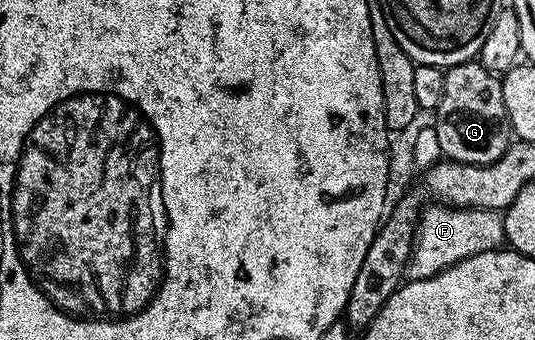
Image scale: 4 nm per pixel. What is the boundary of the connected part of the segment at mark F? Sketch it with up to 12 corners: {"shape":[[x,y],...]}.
{"shape":[[431,205],[419,216],[408,280],[504,246],[503,216]]}

